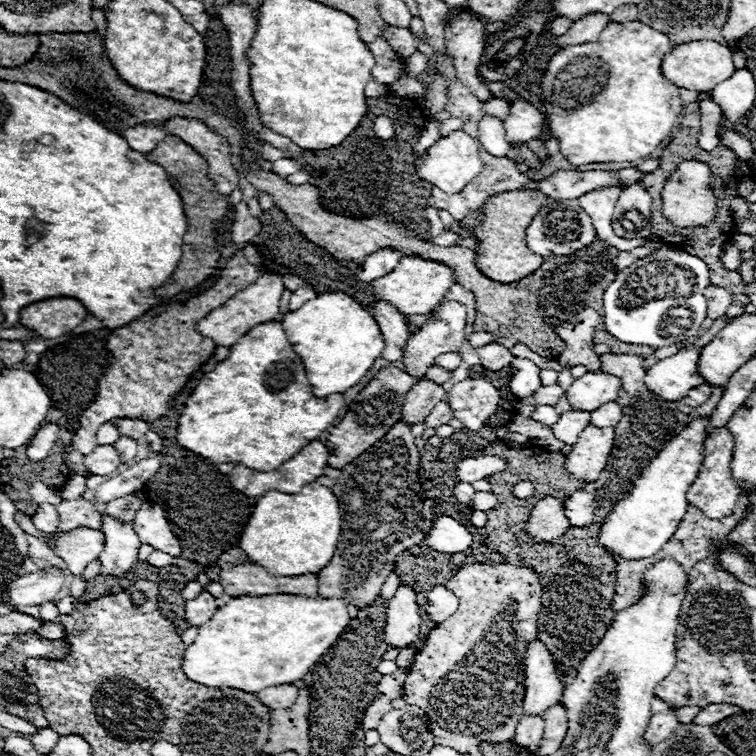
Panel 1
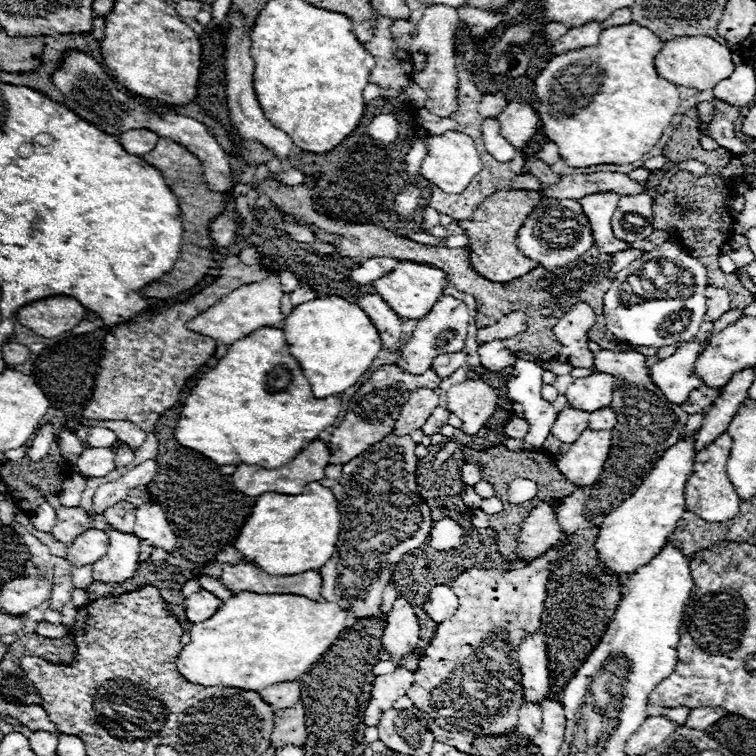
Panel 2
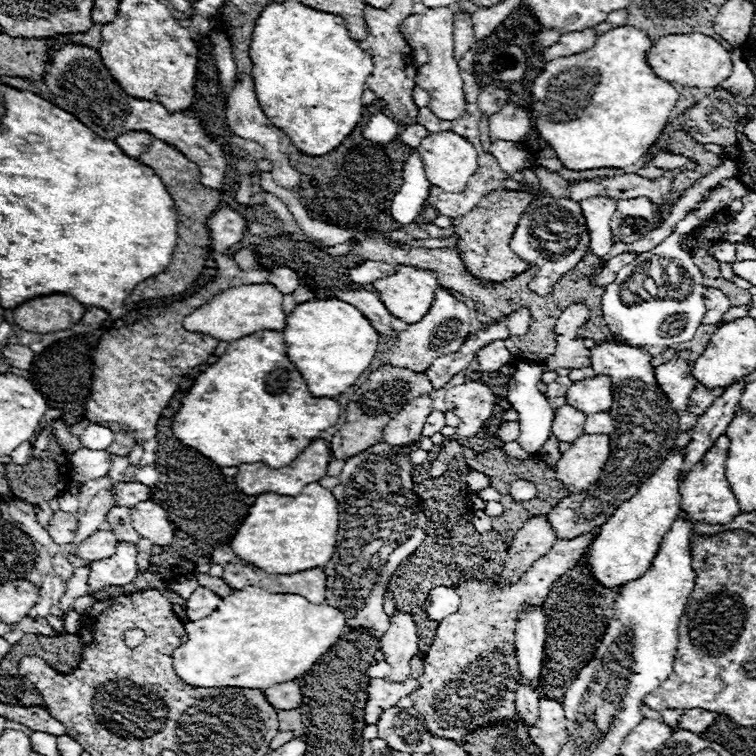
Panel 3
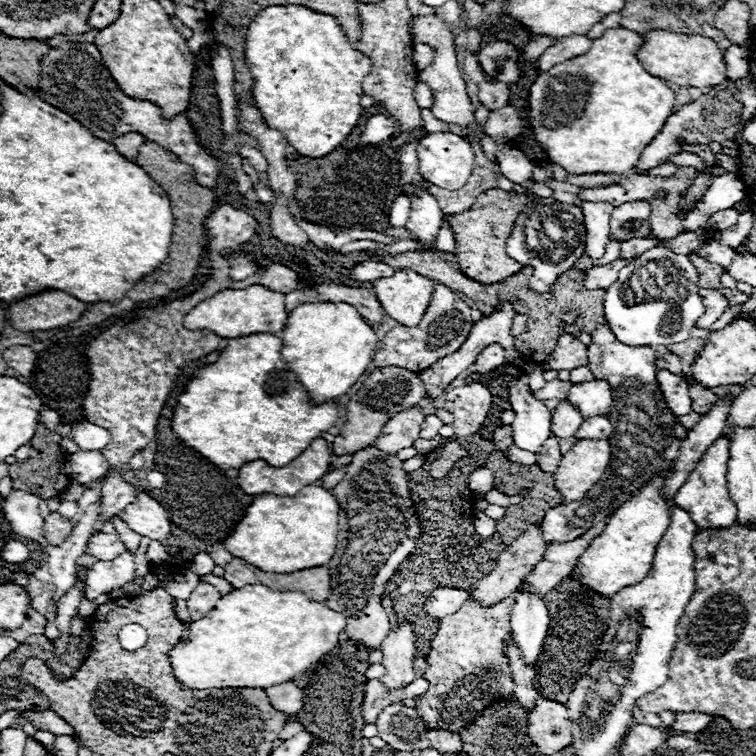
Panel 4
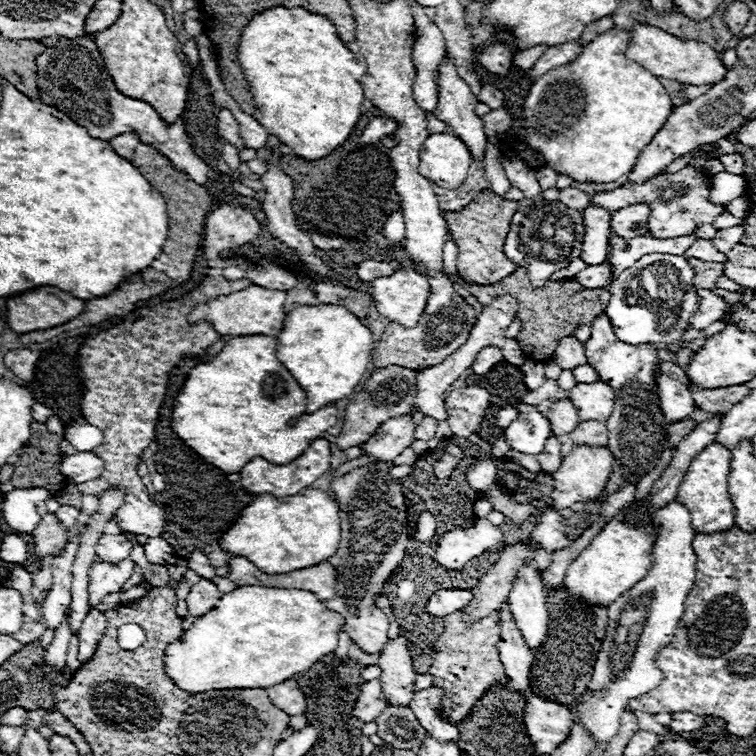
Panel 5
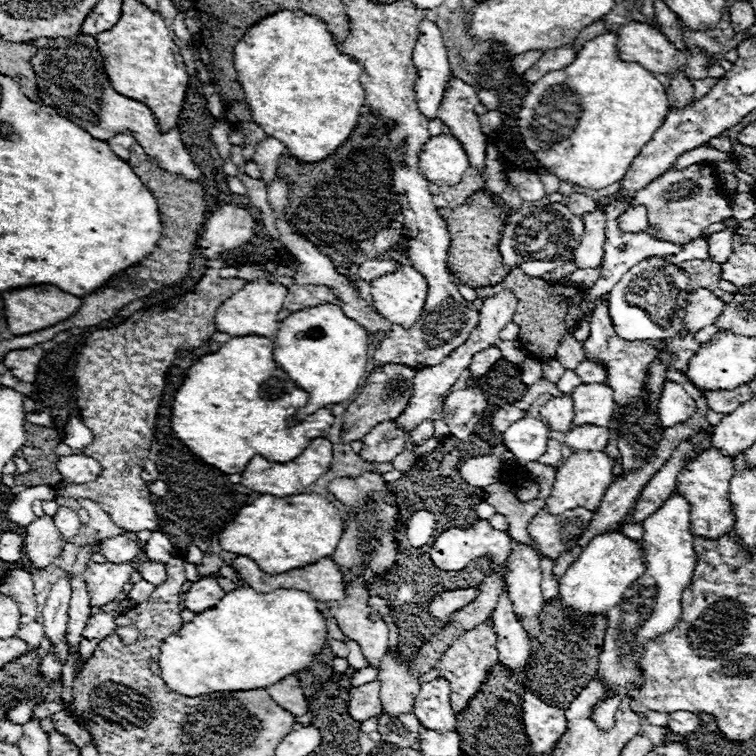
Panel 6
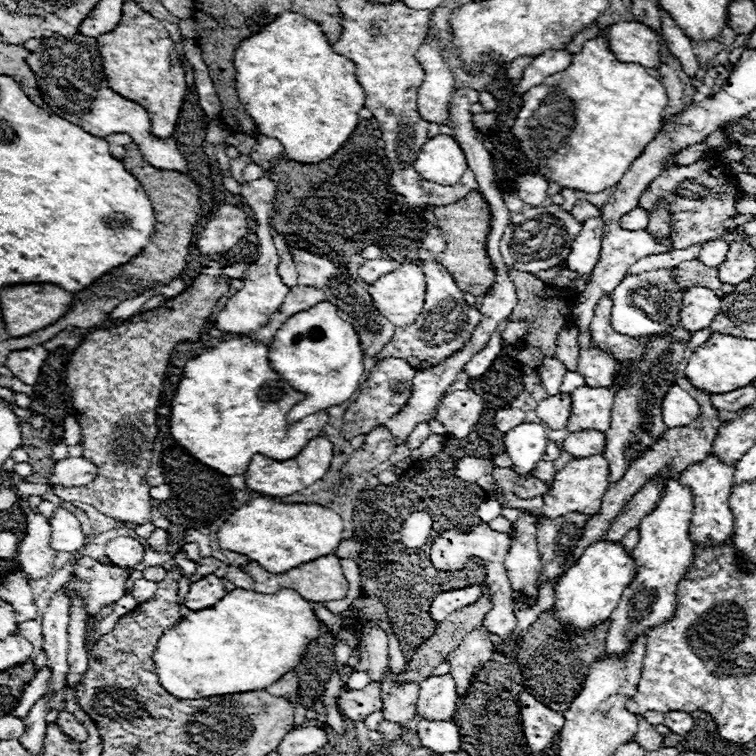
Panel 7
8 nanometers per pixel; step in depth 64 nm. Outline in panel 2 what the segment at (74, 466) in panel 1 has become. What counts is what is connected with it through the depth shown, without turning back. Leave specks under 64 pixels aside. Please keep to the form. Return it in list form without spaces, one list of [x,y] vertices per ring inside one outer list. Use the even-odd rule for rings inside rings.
[[[62,428],[60,432],[58,432],[58,446],[60,446],[60,450],[62,450],[62,456],[70,462],[70,464],[74,464],[76,462],[76,458],[78,458],[78,454],[82,452],[82,442],[76,438],[76,434],[72,434],[70,430],[66,430],[66,428]]]

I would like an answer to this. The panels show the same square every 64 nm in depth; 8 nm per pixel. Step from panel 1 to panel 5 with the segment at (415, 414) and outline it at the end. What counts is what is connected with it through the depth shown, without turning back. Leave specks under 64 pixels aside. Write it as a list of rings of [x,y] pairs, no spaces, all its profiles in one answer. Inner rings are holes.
[[[410,416],[390,418],[374,432],[374,436],[370,436],[370,440],[366,440],[366,444],[362,444],[362,450],[376,460],[390,462],[414,442],[414,428],[416,424]]]

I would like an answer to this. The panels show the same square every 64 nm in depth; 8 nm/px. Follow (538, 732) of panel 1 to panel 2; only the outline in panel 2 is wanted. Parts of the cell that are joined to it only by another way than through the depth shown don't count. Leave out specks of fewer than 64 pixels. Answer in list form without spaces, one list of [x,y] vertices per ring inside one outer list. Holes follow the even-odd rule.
[[[522,702],[520,704],[520,710],[518,710],[518,732],[532,740],[532,736],[538,732],[542,724],[542,714],[540,714],[540,706],[538,704],[530,704],[530,702]]]

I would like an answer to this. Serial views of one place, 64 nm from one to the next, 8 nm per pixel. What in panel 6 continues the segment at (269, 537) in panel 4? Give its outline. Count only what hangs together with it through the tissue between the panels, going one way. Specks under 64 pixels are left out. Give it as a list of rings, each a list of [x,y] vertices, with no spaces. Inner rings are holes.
[[[298,494],[290,498],[260,496],[236,512],[234,520],[222,528],[218,540],[222,550],[252,558],[268,574],[282,574],[294,568],[302,568],[306,564],[314,564],[320,558],[332,556],[340,542],[342,532],[344,528],[342,528],[342,518],[338,510],[320,494]]]

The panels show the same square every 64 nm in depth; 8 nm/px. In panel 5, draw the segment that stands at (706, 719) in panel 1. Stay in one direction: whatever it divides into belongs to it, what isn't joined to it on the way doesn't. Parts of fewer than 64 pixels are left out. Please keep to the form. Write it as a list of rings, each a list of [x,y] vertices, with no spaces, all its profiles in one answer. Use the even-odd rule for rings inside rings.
[[[674,712],[672,714],[670,728],[676,734],[680,734],[680,732],[694,732],[694,730],[698,730],[702,726],[704,726],[704,718],[698,716],[698,714],[692,714],[692,712]]]

